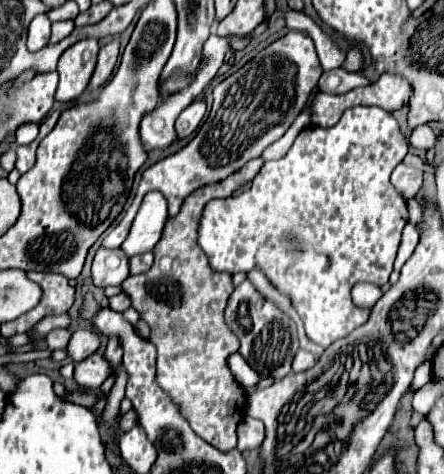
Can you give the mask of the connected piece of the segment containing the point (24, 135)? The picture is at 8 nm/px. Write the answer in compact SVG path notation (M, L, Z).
M23 123L17 127L17 145L25 145L31 143L37 137L39 131L39 123Z

